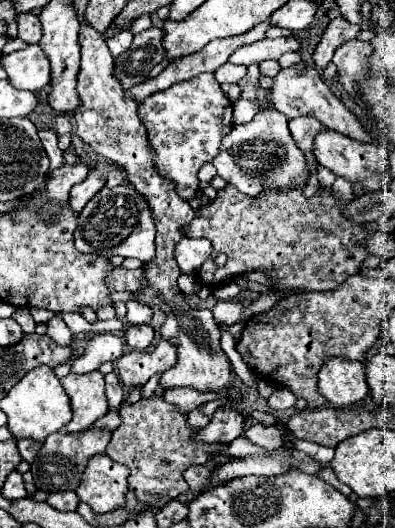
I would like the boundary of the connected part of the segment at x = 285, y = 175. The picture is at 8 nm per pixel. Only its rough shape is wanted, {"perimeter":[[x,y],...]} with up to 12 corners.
{"perimeter":[[257,64],[241,98],[266,98],[213,158],[217,174],[247,196],[305,184],[303,152],[287,118],[259,86]]}

